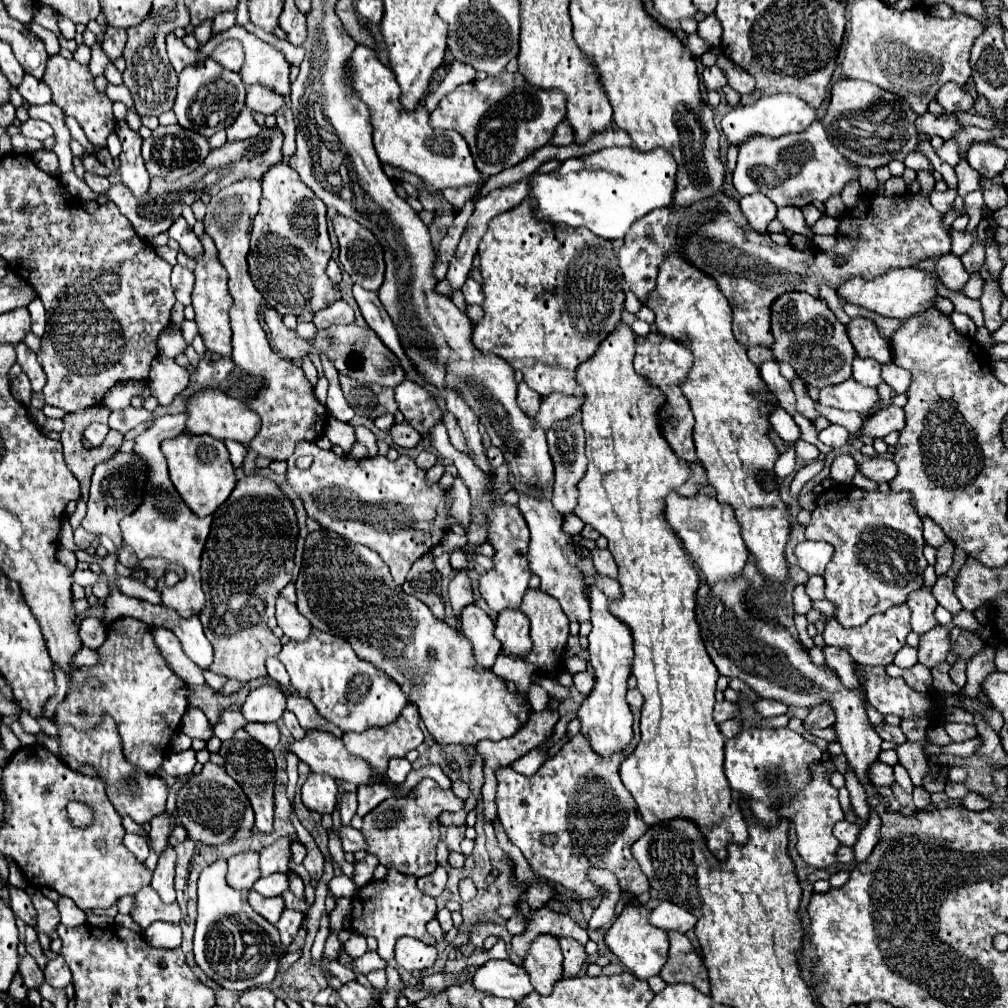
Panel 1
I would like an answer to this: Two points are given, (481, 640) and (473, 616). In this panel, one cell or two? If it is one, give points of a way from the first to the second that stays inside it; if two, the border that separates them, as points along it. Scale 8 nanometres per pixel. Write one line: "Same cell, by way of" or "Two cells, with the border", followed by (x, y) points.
Same cell, by way of (474, 628)

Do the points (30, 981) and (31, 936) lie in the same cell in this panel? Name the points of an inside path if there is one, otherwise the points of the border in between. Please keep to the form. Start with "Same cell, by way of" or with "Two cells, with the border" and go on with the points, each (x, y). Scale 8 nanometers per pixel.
Two cells, with the border (28, 953), (36, 960), (36, 964), (43, 969)

